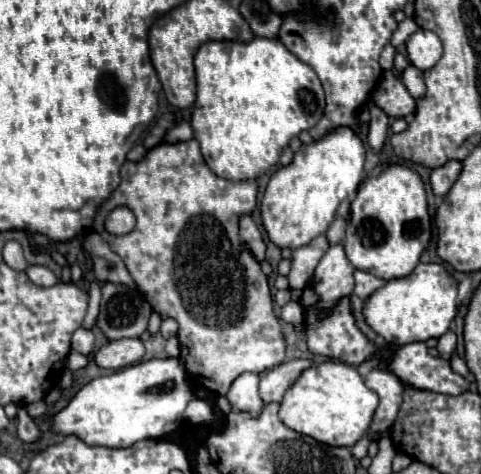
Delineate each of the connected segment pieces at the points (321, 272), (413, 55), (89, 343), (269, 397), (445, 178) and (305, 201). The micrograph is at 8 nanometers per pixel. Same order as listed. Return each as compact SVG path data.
M335 244L327 250L315 268L315 292L321 296L319 308L331 308L339 298L349 296L355 286L353 264L347 260L343 244Z
M417 30L407 40L407 54L409 54L409 60L413 66L417 66L419 70L429 70L441 58L443 46L441 46L441 40L435 32Z
M79 328L79 330L73 334L71 348L73 348L75 352L81 352L81 354L91 354L91 352L95 350L93 342L95 342L93 332L91 332L91 330L83 330L83 328Z
M291 360L291 362L283 362L279 366L275 366L271 372L267 372L265 376L261 376L259 382L259 392L263 396L263 402L281 402L283 394L287 392L287 388L299 378L299 374L307 368L315 366L313 360Z
M449 160L445 166L435 168L431 172L431 188L435 196L447 196L447 192L451 190L451 186L455 184L455 180L461 174L463 164L459 160Z
M337 128L323 140L309 146L303 144L293 162L271 176L261 198L261 220L269 240L277 248L295 250L325 234L335 218L337 206L349 192L357 192L363 180L363 162L365 146L351 128Z

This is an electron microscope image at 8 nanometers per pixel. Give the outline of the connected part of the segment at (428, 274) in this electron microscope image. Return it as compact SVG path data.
M419 264L409 276L389 280L383 288L379 288L379 292L373 292L365 302L363 314L367 324L379 336L383 336L387 342L393 342L393 344L427 342L429 338L439 338L449 330L453 318L457 316L457 280L441 264Z

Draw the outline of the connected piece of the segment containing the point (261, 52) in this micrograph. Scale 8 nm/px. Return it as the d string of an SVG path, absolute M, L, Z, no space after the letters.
M253 38L249 44L243 44L243 42L207 42L203 44L197 54L195 54L195 74L197 74L197 100L195 100L195 106L193 106L193 116L191 116L191 126L193 126L193 132L195 132L195 140L201 144L201 154L207 162L207 166L221 178L227 178L227 180L255 180L259 178L261 174L269 172L277 162L279 162L279 156L281 152L289 146L291 138L299 136L299 132L303 130L309 130L313 128L323 112L325 112L325 94L323 94L323 88L321 88L321 82L319 78L315 76L313 68L303 64L295 54L291 54L281 40L267 40L267 38Z

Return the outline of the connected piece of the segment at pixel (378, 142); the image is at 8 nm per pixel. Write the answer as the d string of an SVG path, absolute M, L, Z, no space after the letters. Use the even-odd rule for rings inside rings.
M369 104L369 110L371 110L371 120L369 120L367 144L375 154L379 154L383 150L387 134L389 134L389 118L381 108L377 108L373 104Z

